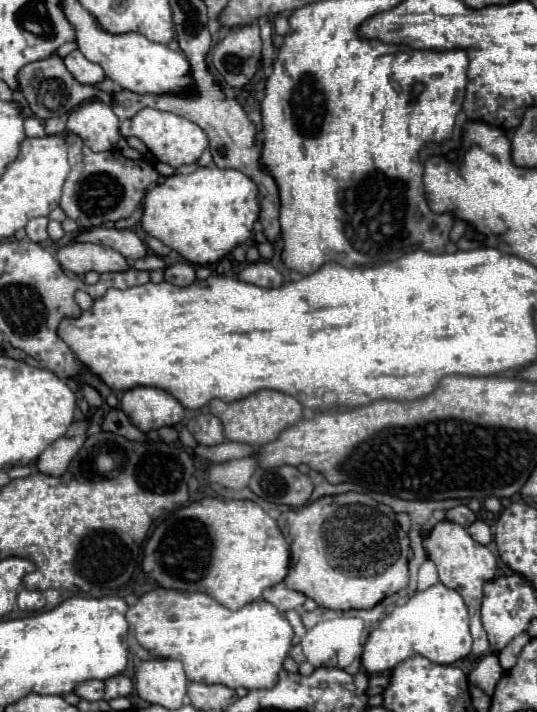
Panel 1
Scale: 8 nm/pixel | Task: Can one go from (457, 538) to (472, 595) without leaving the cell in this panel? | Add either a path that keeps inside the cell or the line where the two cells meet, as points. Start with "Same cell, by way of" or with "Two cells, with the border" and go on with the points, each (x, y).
Same cell, by way of (458, 548), (472, 573)

